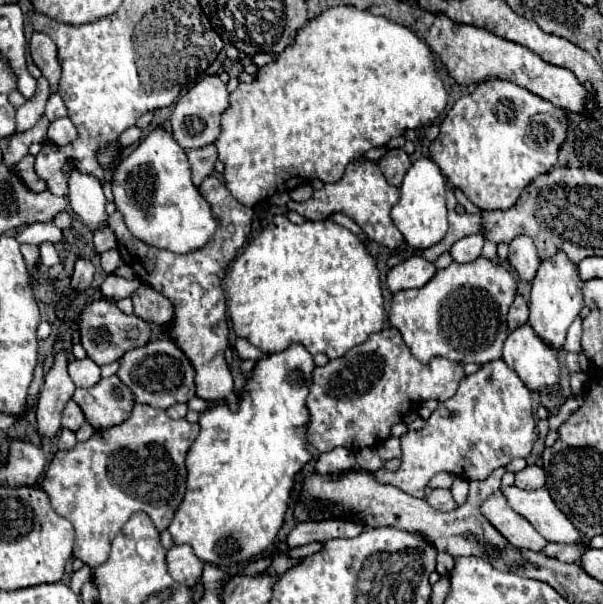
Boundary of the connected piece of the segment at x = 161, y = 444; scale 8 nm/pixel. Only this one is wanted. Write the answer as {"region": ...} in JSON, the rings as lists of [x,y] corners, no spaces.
{"region":[[[135,403],[131,417],[121,425],[97,431],[85,443],[77,443],[73,449],[57,451],[45,471],[41,481],[43,491],[49,495],[55,513],[69,519],[75,527],[75,547],[73,555],[79,557],[89,567],[99,567],[109,557],[109,547],[113,537],[137,511],[145,511],[159,531],[167,529],[185,493],[185,455],[189,445],[199,435],[199,425],[191,425],[187,419],[171,419],[163,409],[153,409],[149,405]]]}

